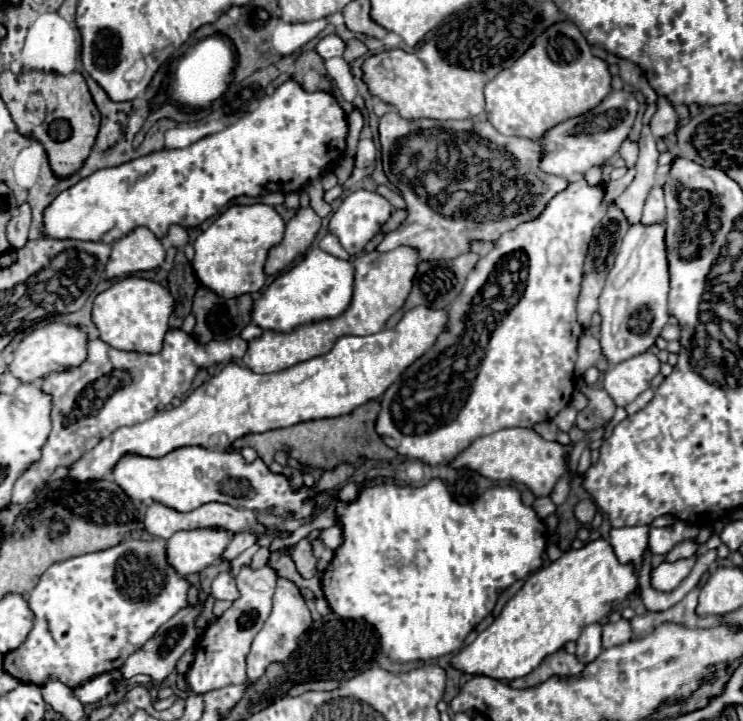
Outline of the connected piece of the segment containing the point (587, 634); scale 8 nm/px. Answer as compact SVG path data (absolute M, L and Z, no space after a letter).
M599 624L585 626L583 632L581 632L581 636L579 636L579 640L577 640L577 652L575 652L575 656L583 664L589 664L601 652L603 652L603 646L601 646L601 626Z

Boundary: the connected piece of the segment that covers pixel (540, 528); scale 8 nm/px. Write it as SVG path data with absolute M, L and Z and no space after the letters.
M431 480L427 486L395 486L395 484L379 484L379 486L365 486L355 502L343 504L337 502L337 516L339 524L345 528L345 544L337 548L335 558L327 566L323 574L323 592L333 608L333 612L341 618L363 618L369 624L373 624L381 636L381 648L383 652L395 660L395 662L415 662L415 660L433 660L445 654L451 654L463 646L465 636L487 616L491 614L499 592L509 588L513 582L529 576L533 570L543 566L543 552L547 546L547 528L543 520L535 514L531 506L525 506L521 502L521 494L514 486L493 486L489 488L479 500L473 501L473 504L459 504L441 480Z

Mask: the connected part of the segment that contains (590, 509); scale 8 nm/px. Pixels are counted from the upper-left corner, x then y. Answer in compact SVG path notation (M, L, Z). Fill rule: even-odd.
M581 500L577 506L575 506L575 518L581 522L581 524L589 524L595 516L597 508L593 504L593 500Z

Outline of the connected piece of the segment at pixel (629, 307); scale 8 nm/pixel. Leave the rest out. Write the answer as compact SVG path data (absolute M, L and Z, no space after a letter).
M633 224L621 244L615 266L607 276L599 298L601 350L609 364L619 364L631 356L647 352L669 320L667 312L669 268L665 256L665 224Z

